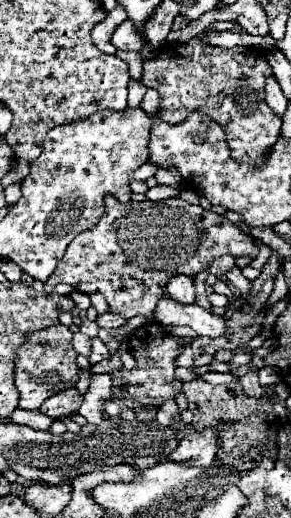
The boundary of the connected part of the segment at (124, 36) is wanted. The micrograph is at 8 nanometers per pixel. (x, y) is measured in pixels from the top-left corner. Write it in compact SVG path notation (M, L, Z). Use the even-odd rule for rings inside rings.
M127 19L115 29L111 43L115 45L115 49L141 51L141 47L145 47L147 39L141 39L141 35L137 35L137 31L133 31L133 23L129 23L129 19Z

